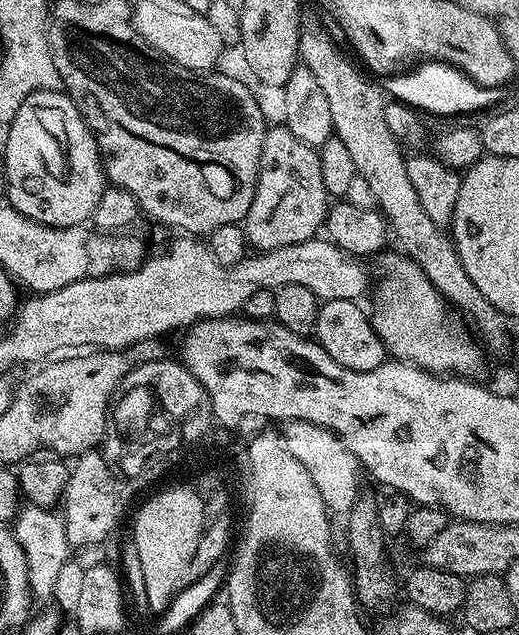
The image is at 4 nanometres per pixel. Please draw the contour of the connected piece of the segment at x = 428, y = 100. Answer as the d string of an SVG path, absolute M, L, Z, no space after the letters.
M422 62L400 74L388 76L383 83L384 92L400 104L429 111L435 115L459 115L485 109L503 97L501 87L485 88L469 79L461 70L447 62Z

